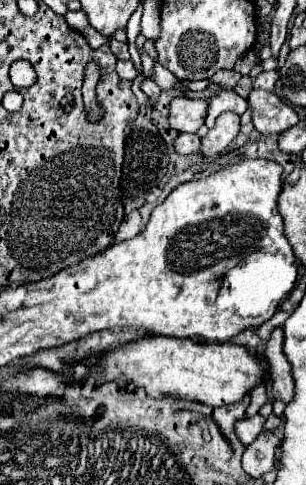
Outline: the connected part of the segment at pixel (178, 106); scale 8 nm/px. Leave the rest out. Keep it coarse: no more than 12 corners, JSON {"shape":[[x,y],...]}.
{"shape":[[174,98],[170,128],[196,132],[206,118],[204,100]]}

